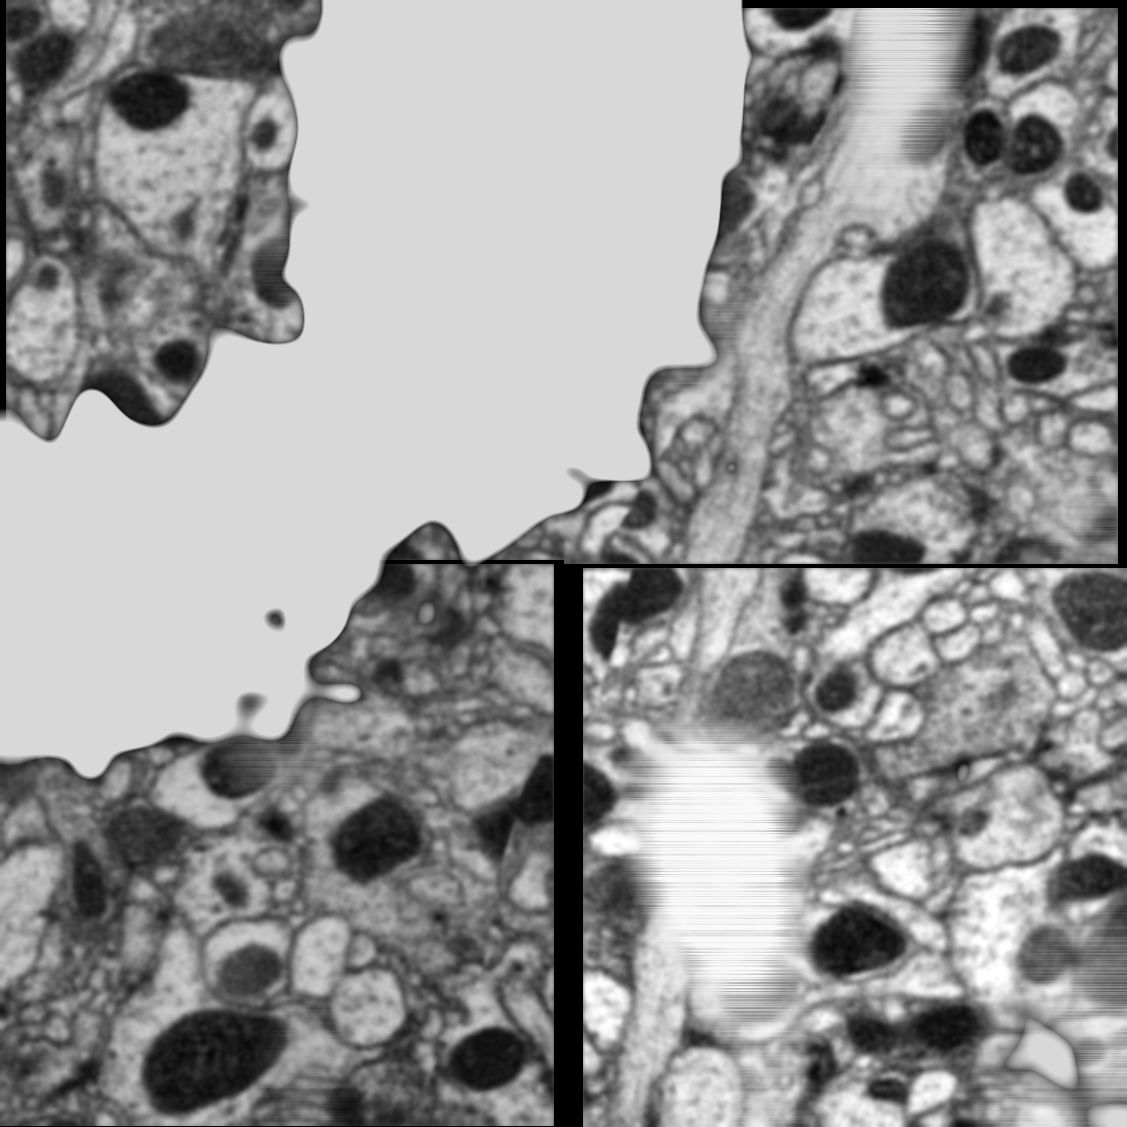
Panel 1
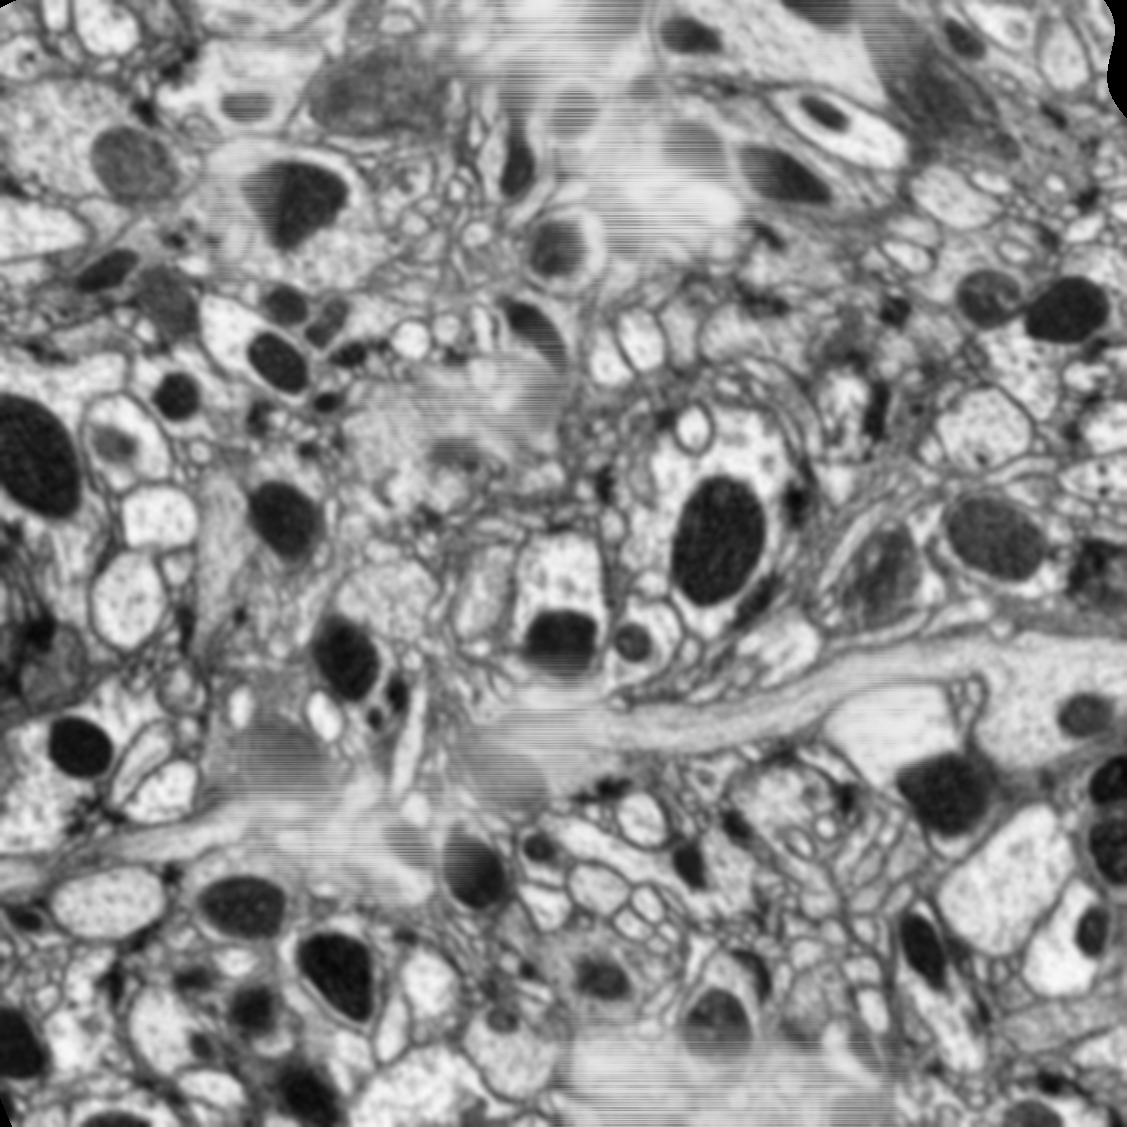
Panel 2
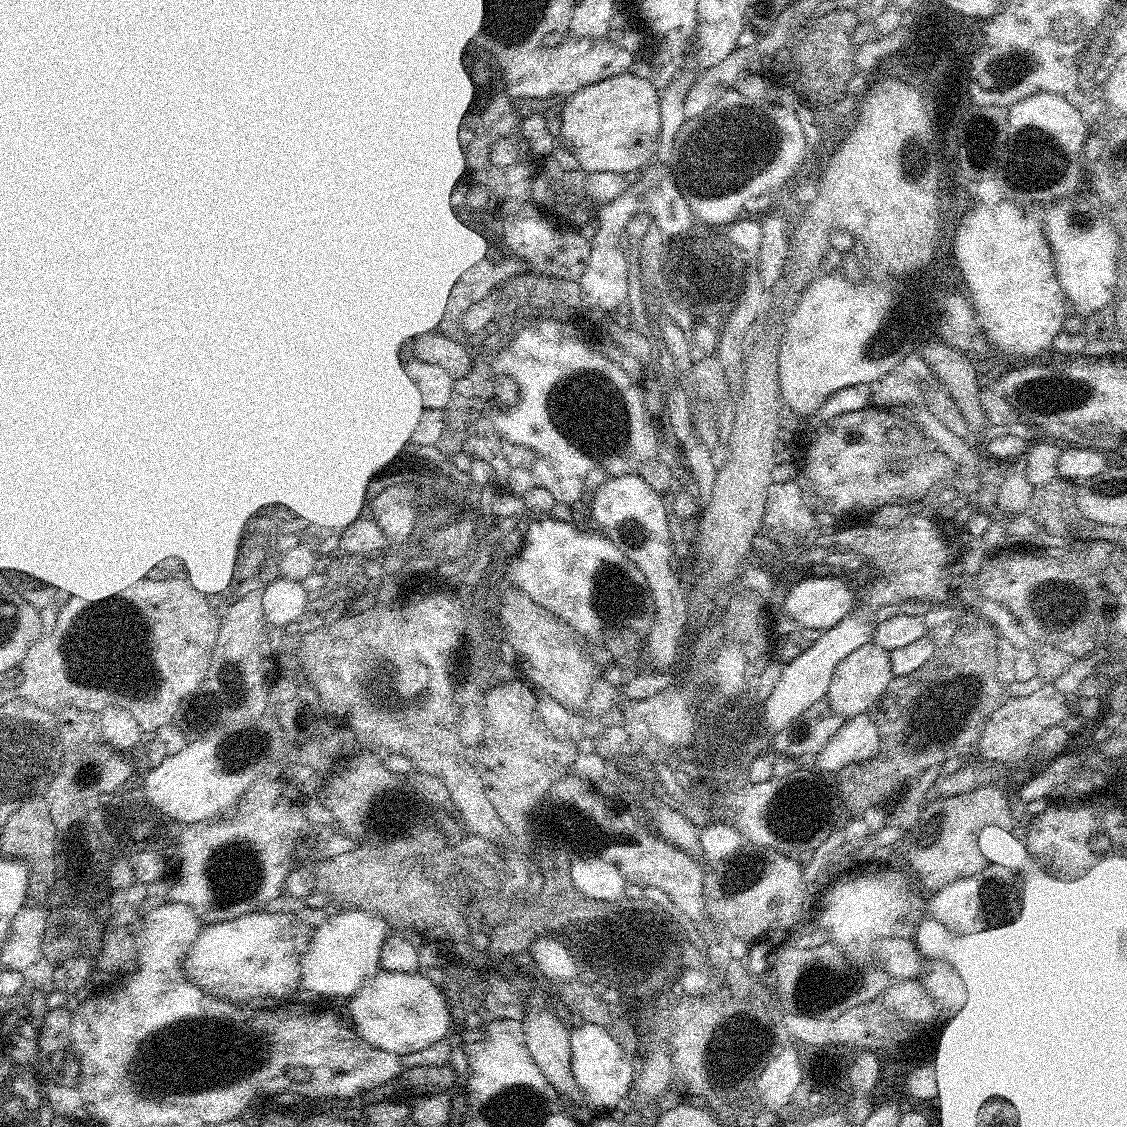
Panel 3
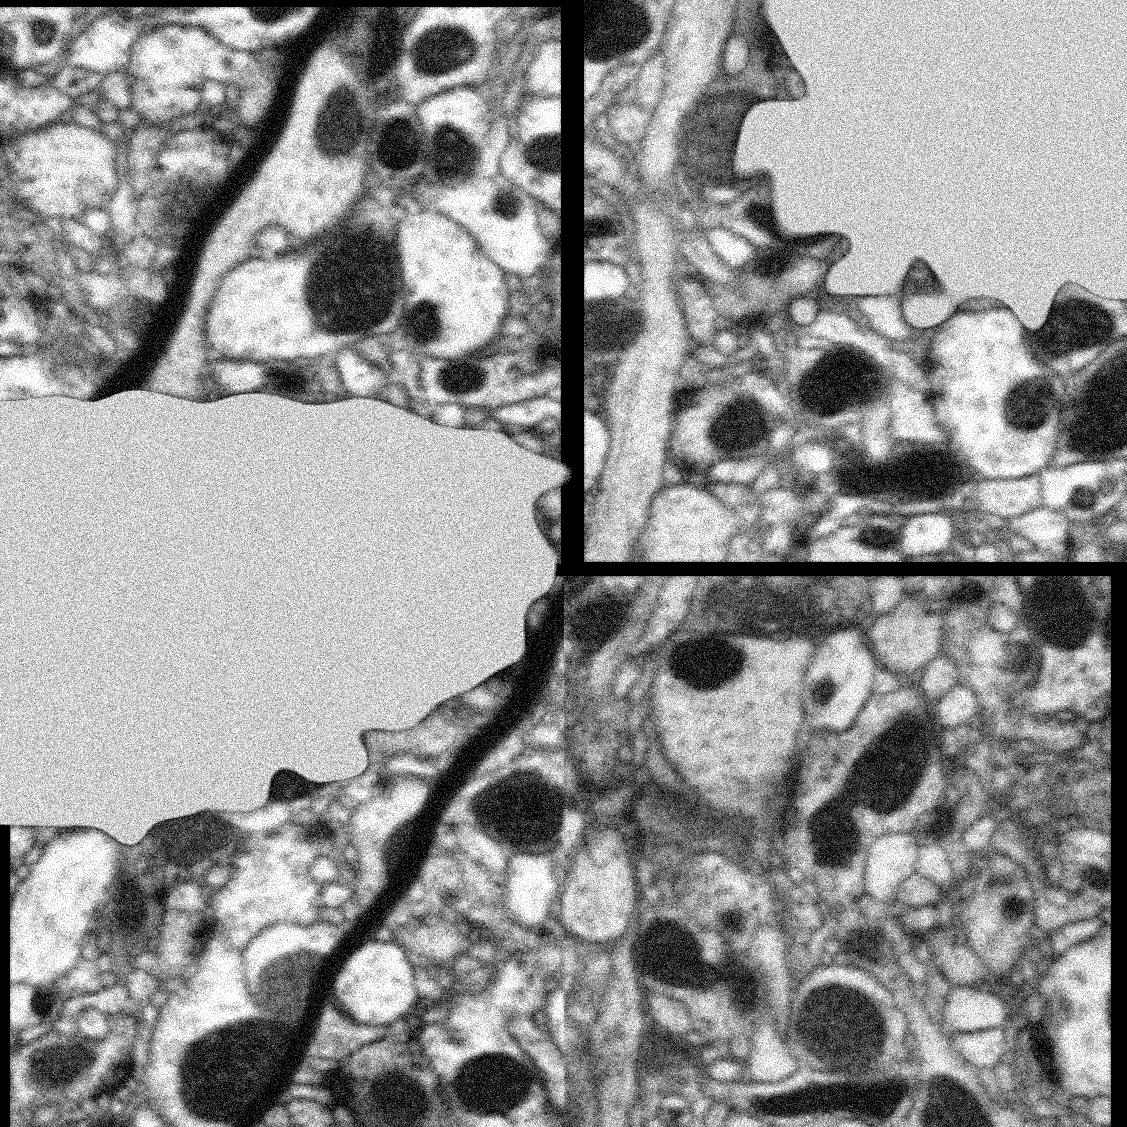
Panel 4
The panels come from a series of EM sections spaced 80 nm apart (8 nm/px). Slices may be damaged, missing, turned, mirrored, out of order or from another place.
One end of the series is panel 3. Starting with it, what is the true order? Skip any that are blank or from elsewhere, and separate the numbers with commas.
3, 2, 1, 4

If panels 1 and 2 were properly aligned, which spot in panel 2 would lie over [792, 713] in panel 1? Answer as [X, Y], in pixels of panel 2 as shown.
[510, 821]

